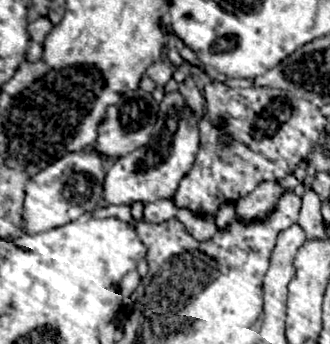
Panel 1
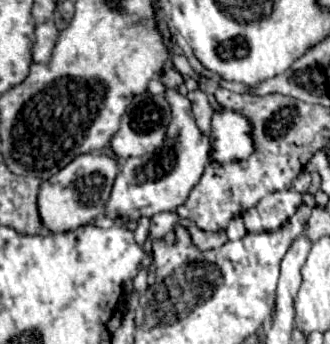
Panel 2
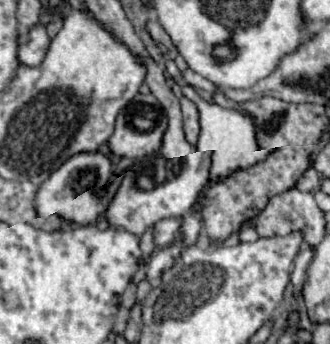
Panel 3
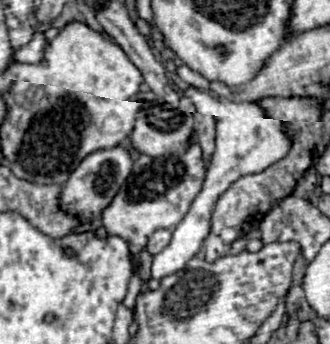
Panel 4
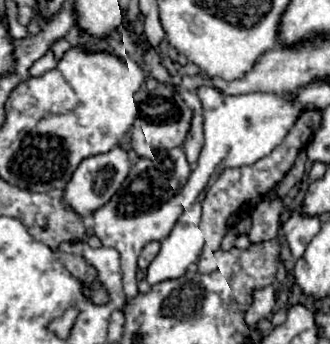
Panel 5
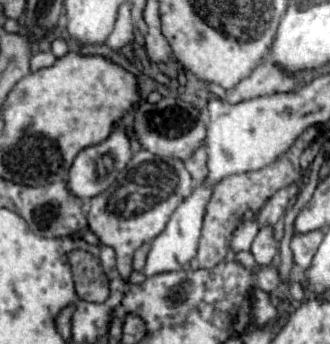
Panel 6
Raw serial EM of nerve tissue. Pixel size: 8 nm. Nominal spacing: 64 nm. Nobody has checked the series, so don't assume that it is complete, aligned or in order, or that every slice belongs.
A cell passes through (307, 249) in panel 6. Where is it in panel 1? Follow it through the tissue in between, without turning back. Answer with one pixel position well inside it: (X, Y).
(259, 206)

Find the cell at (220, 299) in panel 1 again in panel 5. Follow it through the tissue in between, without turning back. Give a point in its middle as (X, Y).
(186, 325)

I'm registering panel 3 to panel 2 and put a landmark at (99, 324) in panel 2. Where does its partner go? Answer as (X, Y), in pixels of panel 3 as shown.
(107, 322)

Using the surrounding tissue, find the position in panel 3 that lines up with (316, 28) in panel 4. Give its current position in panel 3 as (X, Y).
(317, 31)

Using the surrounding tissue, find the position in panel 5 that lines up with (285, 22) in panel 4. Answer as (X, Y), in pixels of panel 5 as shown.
(291, 15)

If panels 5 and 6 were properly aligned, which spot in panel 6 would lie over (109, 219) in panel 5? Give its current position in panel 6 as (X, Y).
(106, 211)

